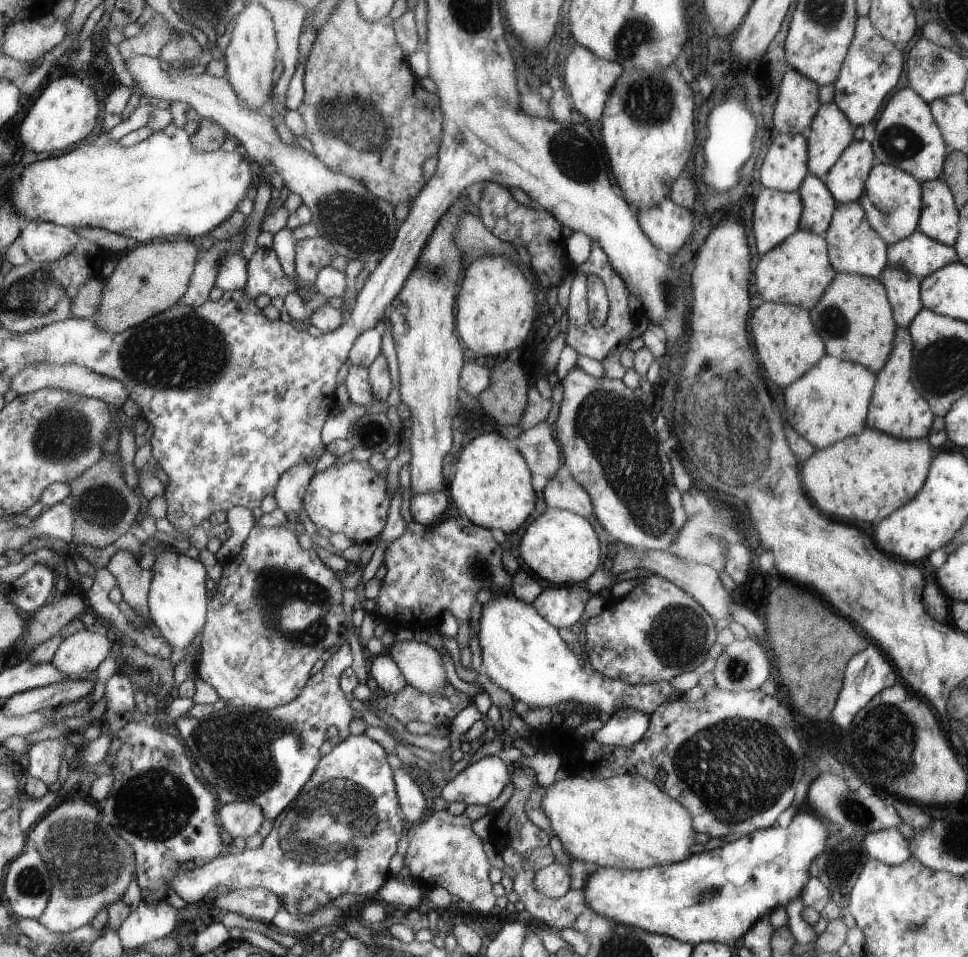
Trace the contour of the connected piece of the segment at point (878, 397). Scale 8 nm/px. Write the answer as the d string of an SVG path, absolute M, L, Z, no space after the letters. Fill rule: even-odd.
M898 327L895 332L894 348L887 364L879 372L875 394L871 398L870 412L867 414L868 428L883 431L894 439L918 440L926 438L934 422L931 404L918 394L910 382L912 362L912 338L907 327Z

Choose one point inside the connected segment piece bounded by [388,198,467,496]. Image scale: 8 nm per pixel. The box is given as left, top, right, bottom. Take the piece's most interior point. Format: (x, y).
(429, 353)

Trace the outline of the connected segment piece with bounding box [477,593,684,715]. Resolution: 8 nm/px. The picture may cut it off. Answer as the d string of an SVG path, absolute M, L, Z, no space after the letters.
M494 593L492 600L482 608L477 633L482 655L483 673L511 694L515 700L526 702L530 708L563 707L568 701L578 706L596 706L597 712L614 714L616 710L634 708L651 715L668 700L680 699L684 694L676 690L670 681L631 685L622 680L608 678L594 667L584 666L580 658L568 650L568 644L560 638L532 603L524 602L513 594Z

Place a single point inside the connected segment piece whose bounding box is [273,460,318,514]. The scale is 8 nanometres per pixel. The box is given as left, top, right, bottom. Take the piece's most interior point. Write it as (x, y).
(289, 493)

